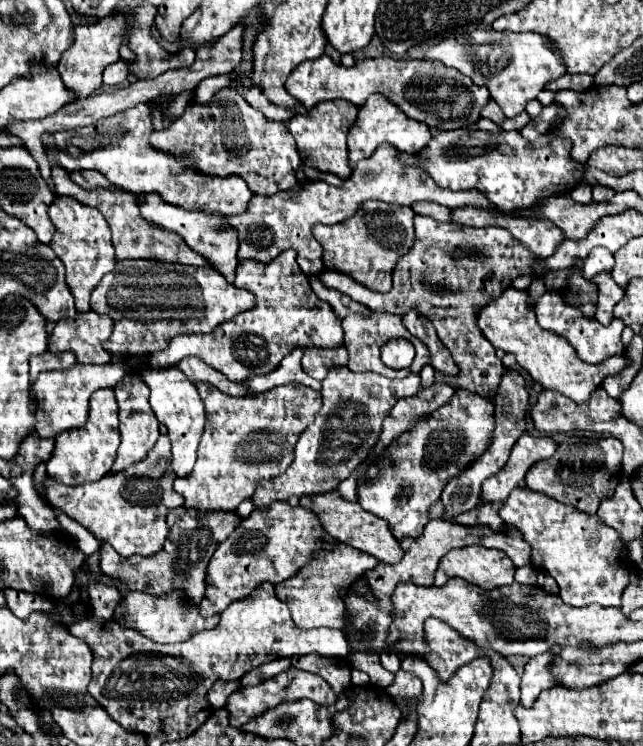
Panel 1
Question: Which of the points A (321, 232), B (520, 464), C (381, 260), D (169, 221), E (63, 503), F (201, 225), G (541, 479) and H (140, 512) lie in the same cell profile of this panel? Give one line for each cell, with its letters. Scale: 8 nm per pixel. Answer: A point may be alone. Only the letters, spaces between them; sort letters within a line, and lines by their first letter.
A C
B
D F
E H
G

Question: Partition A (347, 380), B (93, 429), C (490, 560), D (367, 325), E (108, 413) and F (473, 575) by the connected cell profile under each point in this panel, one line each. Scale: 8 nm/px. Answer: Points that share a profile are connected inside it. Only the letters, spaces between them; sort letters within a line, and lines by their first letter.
A
B E
C F
D

